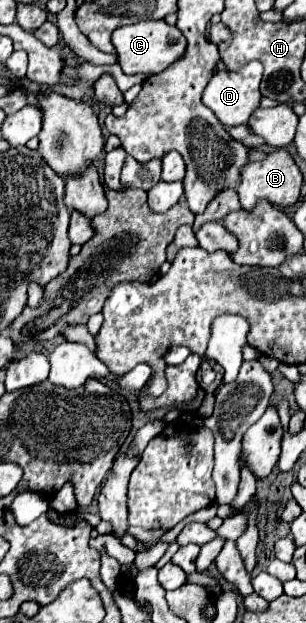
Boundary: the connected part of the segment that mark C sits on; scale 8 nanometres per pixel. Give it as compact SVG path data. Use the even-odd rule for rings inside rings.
M139 21L133 25L119 27L111 33L111 43L115 47L117 63L121 65L123 73L161 73L165 71L179 55L183 55L187 41L177 27L167 25L165 21Z

